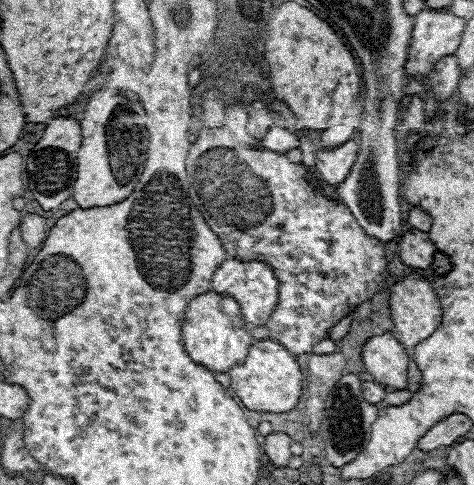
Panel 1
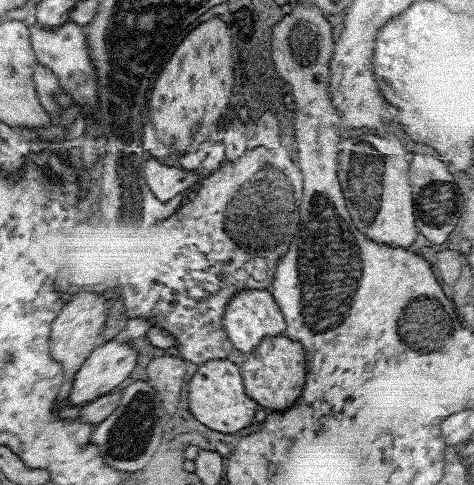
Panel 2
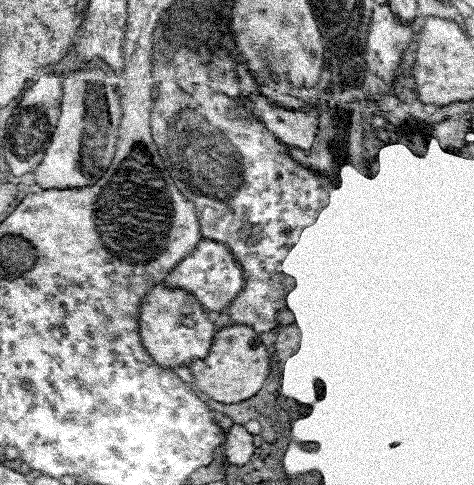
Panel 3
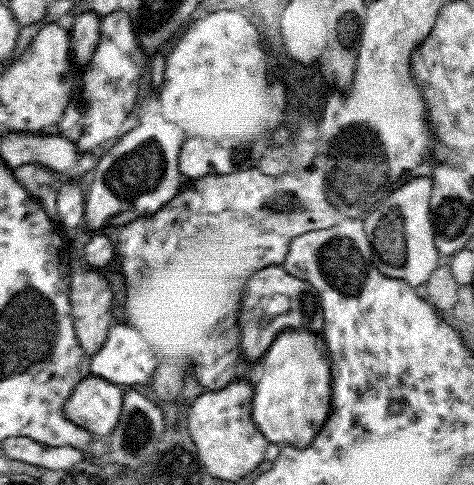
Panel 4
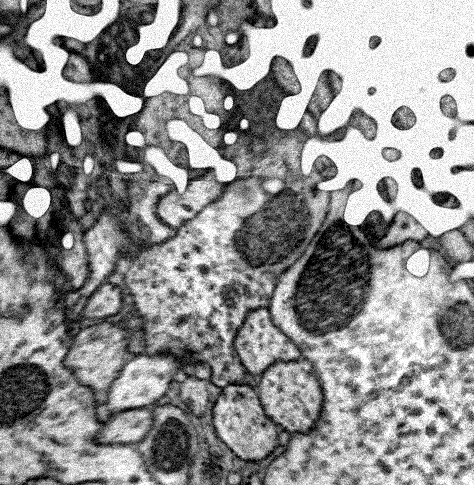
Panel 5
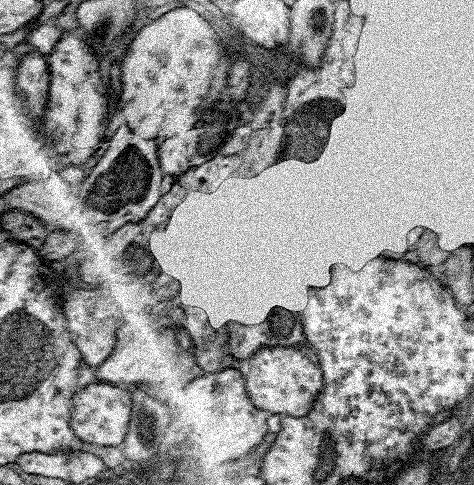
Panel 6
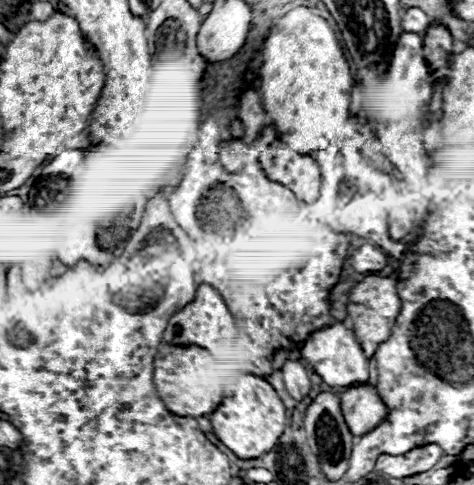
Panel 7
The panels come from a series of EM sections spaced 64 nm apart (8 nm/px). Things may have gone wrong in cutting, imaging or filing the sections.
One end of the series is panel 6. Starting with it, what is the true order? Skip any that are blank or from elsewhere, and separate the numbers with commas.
6, 4, 7, 5, 3, 2, 1

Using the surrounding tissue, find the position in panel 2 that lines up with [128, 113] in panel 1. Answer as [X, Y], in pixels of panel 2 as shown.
[358, 141]

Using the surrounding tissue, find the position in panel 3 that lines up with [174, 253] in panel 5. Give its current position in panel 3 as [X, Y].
[301, 181]

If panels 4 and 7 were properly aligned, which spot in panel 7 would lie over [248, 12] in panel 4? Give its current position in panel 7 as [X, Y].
[288, 5]

